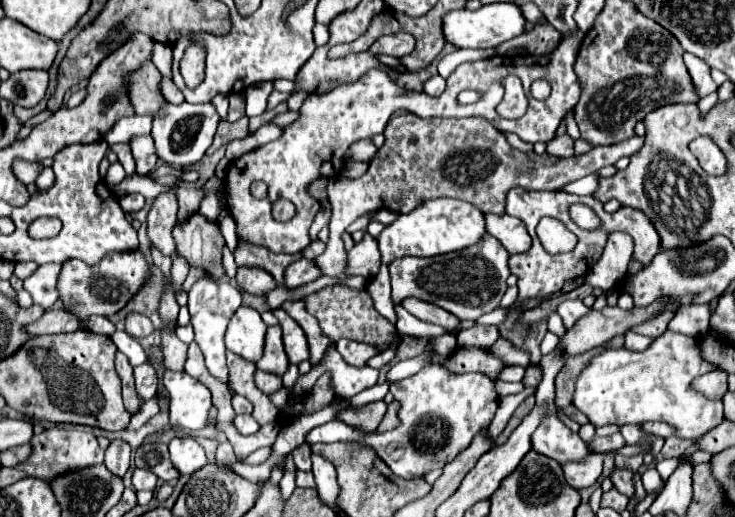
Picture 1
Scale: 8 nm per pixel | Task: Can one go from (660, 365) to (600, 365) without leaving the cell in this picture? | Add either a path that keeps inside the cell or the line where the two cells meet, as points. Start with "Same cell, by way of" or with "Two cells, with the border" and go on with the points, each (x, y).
Same cell, by way of (654, 362), (621, 374)

